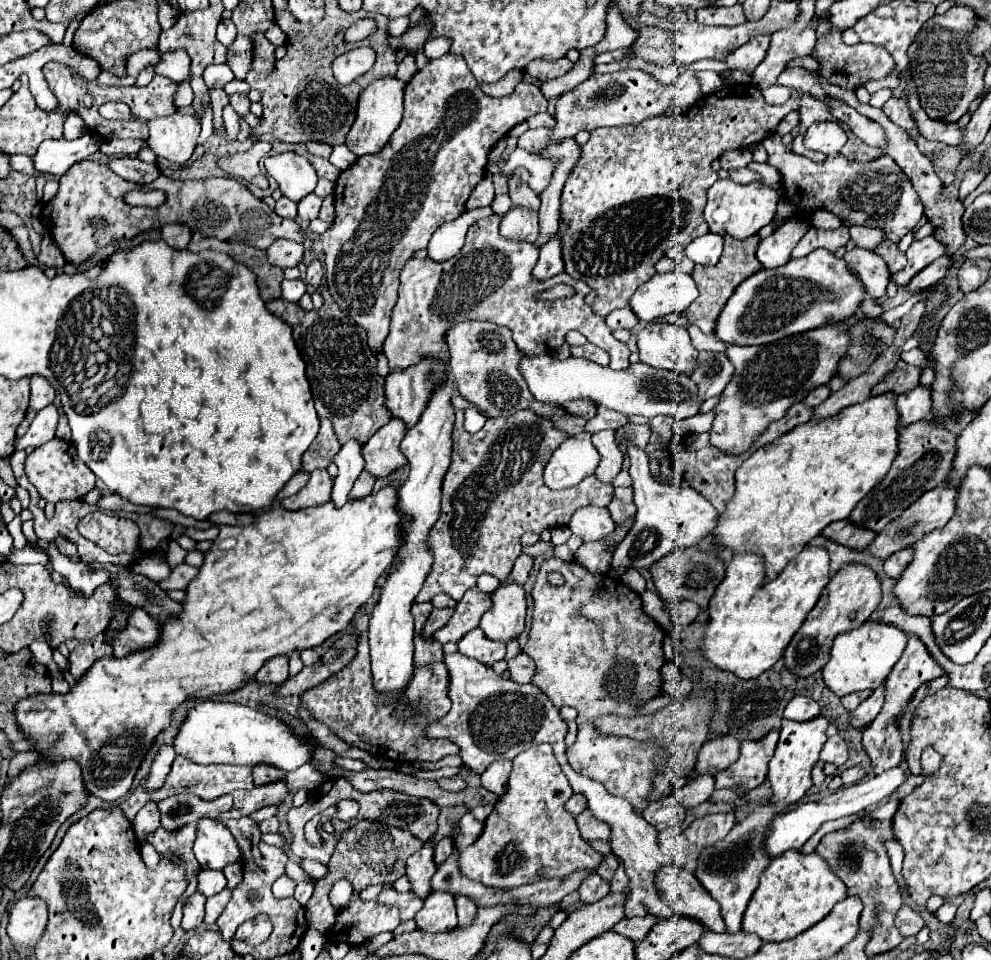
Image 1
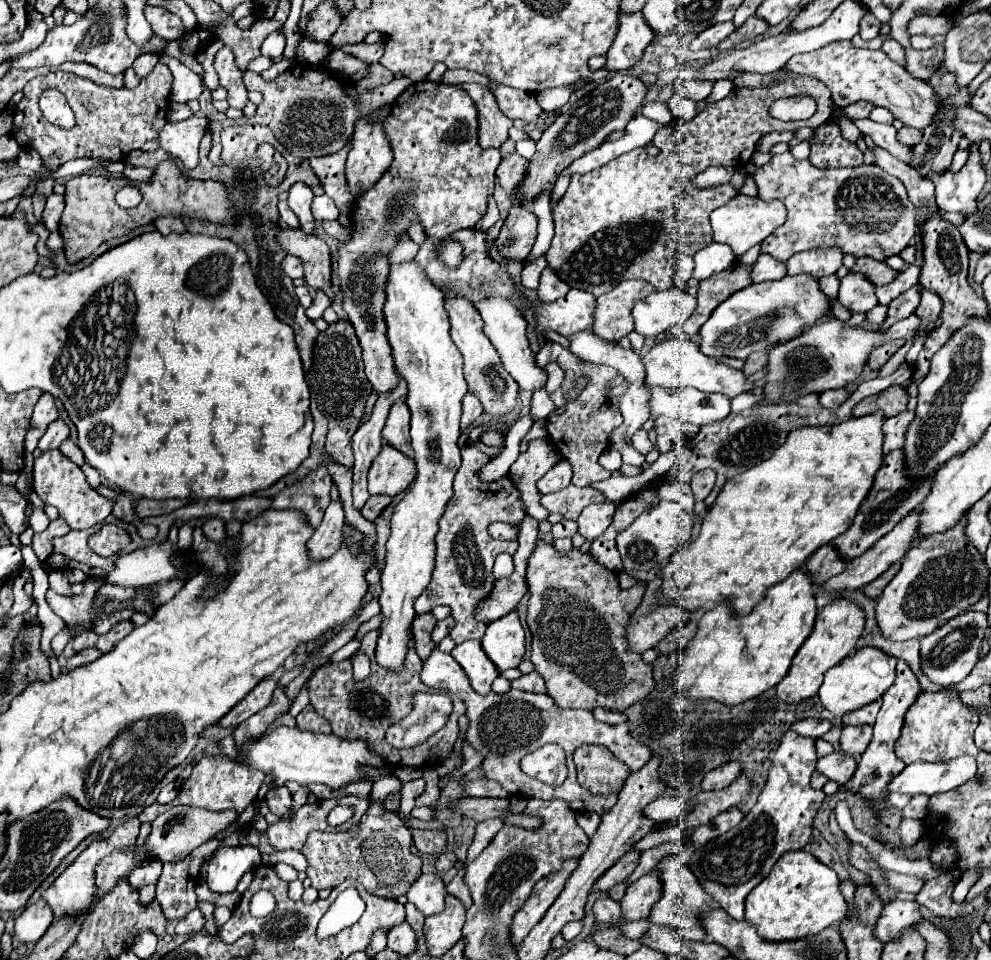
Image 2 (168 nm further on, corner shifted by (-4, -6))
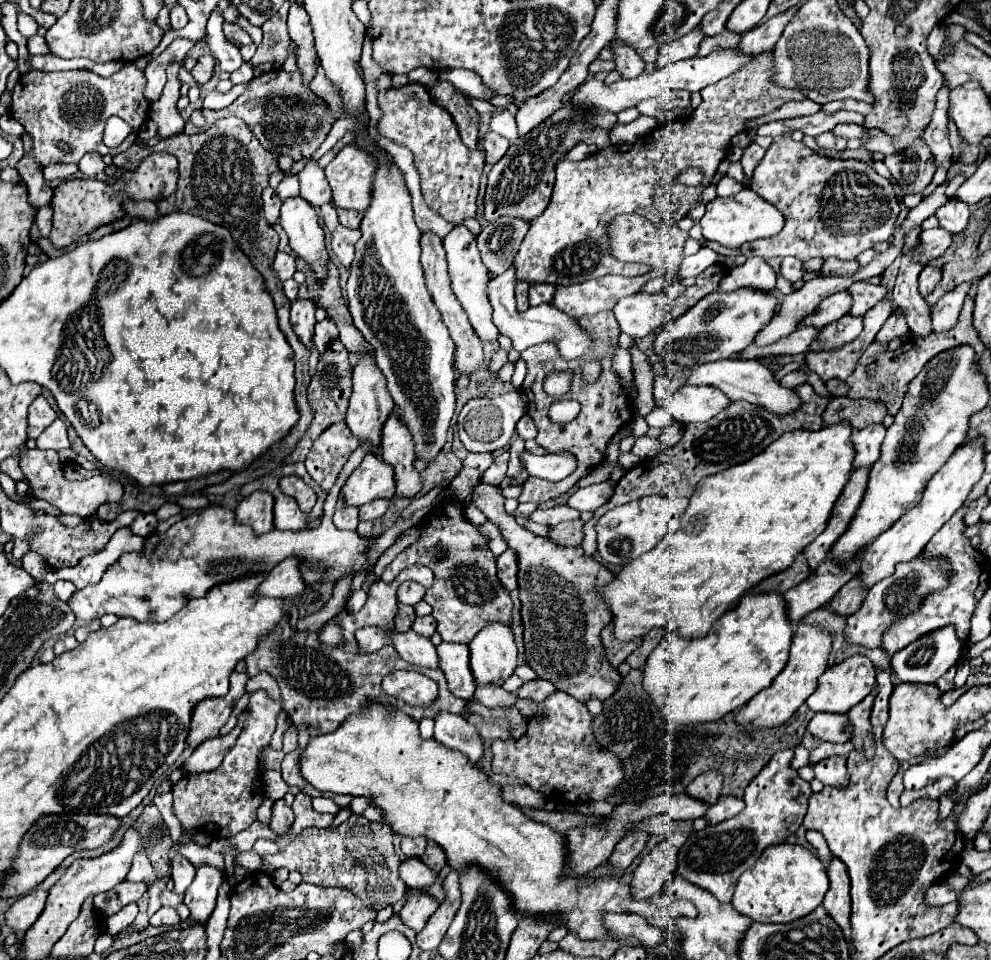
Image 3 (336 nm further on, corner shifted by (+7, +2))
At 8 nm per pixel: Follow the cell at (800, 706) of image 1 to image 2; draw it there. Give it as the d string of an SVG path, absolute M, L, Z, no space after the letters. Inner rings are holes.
M800 720L792 726L794 732L798 732L800 736L810 736L810 738L820 738L822 734L826 734L828 730L832 730L832 722L830 720Z

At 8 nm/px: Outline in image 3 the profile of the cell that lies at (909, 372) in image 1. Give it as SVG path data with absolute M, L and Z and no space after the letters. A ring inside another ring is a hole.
M849 396L831 398L829 406L823 412L823 424L835 424L841 420L849 420L853 428L865 428L873 422L883 422L887 416L887 406L883 406L881 400L853 400Z

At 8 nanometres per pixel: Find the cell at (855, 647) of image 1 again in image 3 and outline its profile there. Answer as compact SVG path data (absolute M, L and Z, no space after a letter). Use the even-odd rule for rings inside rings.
M855 654L841 664L829 666L817 680L817 690L807 698L807 706L813 712L835 712L835 714L845 714L851 706L859 704L875 684L875 666L867 656Z

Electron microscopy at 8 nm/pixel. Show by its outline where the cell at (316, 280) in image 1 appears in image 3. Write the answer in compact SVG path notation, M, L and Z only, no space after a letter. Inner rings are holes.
M295 300L291 306L291 324L297 332L297 336L303 340L303 344L309 346L313 328L315 328L315 302L313 300Z

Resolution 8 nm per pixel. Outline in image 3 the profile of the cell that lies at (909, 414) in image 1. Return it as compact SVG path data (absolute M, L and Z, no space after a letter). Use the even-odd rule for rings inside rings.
M869 424L863 430L853 432L853 444L855 444L855 468L871 466L879 458L879 448L885 438L885 426L883 424Z

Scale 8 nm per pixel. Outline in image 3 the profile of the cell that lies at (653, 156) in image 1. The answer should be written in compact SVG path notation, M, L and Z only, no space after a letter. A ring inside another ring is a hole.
M771 52L759 54L751 66L703 88L703 100L691 116L667 122L635 144L609 146L581 162L561 160L557 164L551 202L543 214L529 222L529 232L515 256L517 280L527 280L529 284L551 282L561 286L581 284L607 274L645 274L645 266L624 264L611 256L607 226L621 214L645 214L657 228L663 228L677 224L697 208L703 190L713 184L717 166L729 152L731 138L743 132L749 120L771 114L789 100L801 102L807 98L799 88L779 88L773 82L773 72L775 60ZM689 166L697 166L705 172L707 180L703 180L701 186L683 186L677 182L677 174ZM669 196L673 196L673 202L667 202Z

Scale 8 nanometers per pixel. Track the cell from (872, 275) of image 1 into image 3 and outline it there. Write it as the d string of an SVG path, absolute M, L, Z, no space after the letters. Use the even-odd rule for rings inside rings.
M843 290L843 292L835 292L831 296L827 296L825 300L821 300L821 304L815 308L815 312L811 316L807 316L803 320L803 324L811 324L811 326L825 326L831 324L835 320L839 320L841 316L845 316L851 308L851 292Z

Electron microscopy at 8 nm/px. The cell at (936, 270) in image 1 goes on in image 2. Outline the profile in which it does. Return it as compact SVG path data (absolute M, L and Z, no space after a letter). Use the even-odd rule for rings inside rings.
M914 286L914 288L910 288L908 292L904 292L902 296L898 296L896 300L890 302L890 306L888 306L888 316L886 316L886 320L878 326L878 332L884 332L886 328L890 328L892 324L896 324L898 320L908 318L910 314L914 314L914 310L916 310L918 304L920 304L920 294L918 294L918 290L916 290L916 286Z

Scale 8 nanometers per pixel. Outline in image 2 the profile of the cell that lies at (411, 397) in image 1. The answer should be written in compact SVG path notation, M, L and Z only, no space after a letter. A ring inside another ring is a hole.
M396 402L390 408L386 426L382 430L384 444L390 444L392 448L398 448L404 456L414 458L414 450L410 448L410 410L406 402Z

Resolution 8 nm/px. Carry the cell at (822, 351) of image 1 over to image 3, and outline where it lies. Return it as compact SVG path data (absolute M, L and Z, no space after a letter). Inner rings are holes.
M967 282L959 284L951 292L943 294L935 306L931 306L933 332L943 332L955 324L955 320L961 312L961 306L963 306L963 298L969 292L969 286L971 284L967 284Z

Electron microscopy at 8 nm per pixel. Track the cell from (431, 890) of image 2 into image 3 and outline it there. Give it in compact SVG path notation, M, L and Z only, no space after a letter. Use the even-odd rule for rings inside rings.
M407 888L407 894L405 894L405 906L401 908L401 918L403 922L413 928L415 932L421 932L427 918L435 912L435 908L439 906L439 902L435 900L435 896L423 892L423 890L417 890L417 888Z

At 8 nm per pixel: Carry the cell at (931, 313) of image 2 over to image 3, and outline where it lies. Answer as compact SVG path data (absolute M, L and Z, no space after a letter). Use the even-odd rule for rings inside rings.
M925 266L923 272L919 274L919 292L921 292L921 296L923 298L929 296L929 292L935 290L935 286L939 284L939 280L941 280L941 270Z

